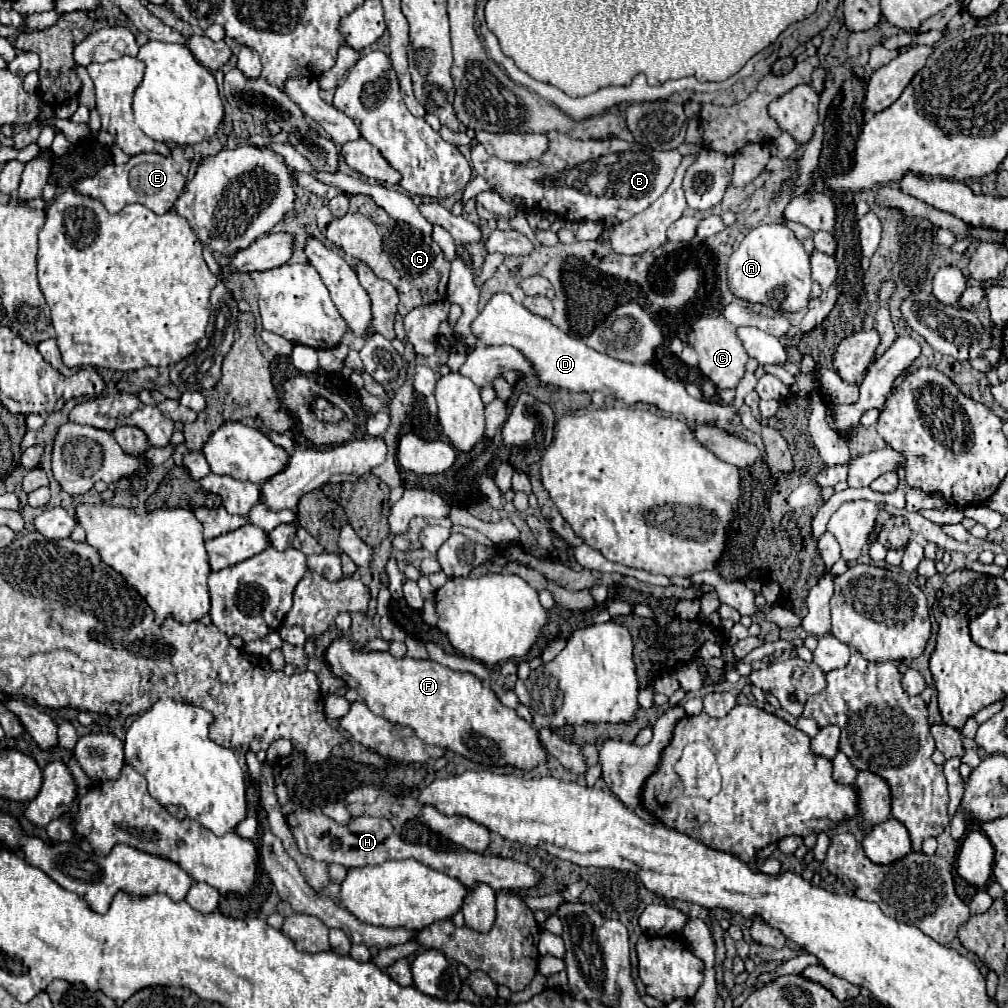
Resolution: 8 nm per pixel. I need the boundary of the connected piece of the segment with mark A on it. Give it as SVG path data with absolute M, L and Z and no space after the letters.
M766 224L750 230L728 260L730 292L750 304L764 304L778 312L800 312L810 300L810 256L786 224Z

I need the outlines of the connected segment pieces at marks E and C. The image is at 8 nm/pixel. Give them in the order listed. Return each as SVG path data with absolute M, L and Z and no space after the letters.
M176 146L172 150L172 156L168 156L168 158L152 152L152 154L132 156L122 166L116 166L116 164L104 166L96 176L84 178L84 180L76 182L72 188L78 194L100 200L108 212L120 212L126 204L140 202L146 208L150 208L154 214L166 214L188 180L188 168L190 168L190 162L184 158L184 150L180 146Z
M708 316L694 322L692 332L688 334L688 344L696 350L700 358L700 370L704 376L708 376L714 386L718 388L736 388L740 378L744 376L744 366L748 360L748 354L742 346L742 342L736 336L736 326L730 324L724 316Z

